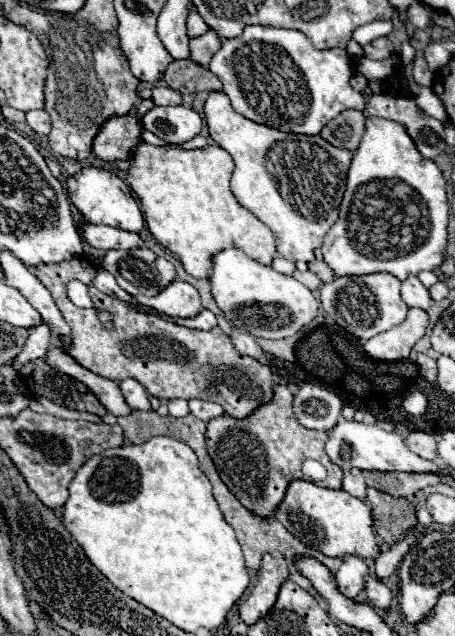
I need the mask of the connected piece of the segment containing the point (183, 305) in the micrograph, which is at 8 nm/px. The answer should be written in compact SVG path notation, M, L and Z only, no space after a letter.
M181 280L171 282L161 294L153 298L137 296L137 300L171 318L193 318L203 310L199 302L199 292L191 284Z

